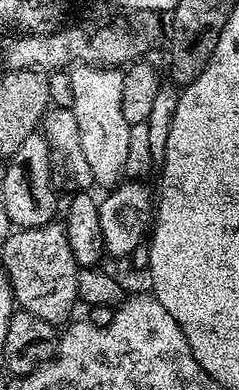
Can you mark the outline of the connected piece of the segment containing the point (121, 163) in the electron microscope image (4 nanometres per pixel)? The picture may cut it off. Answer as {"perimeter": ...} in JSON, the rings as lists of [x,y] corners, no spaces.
{"perimeter":[[[78,64],[71,69],[72,101],[70,107],[74,118],[78,118],[78,135],[82,137],[82,151],[86,153],[86,163],[90,165],[93,181],[104,190],[111,190],[125,179],[126,153],[130,142],[130,126],[122,118],[122,86],[124,72],[119,67],[98,68],[95,64]]]}

